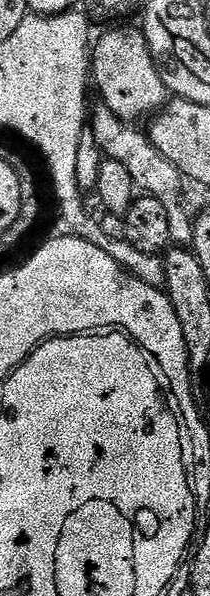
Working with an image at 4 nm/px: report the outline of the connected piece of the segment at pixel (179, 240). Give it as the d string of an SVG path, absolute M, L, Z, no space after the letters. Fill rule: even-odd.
M98 103L97 106L94 112L92 109L89 125L95 134L101 153L105 158L111 158L126 165L127 172L130 173L134 187L138 191L160 200L163 208L167 210L167 218L170 221L168 237L170 243L175 246L192 245L194 240L193 218L183 207L184 175L178 172L178 169L151 144L144 131L139 132L138 127L115 116L105 103Z

